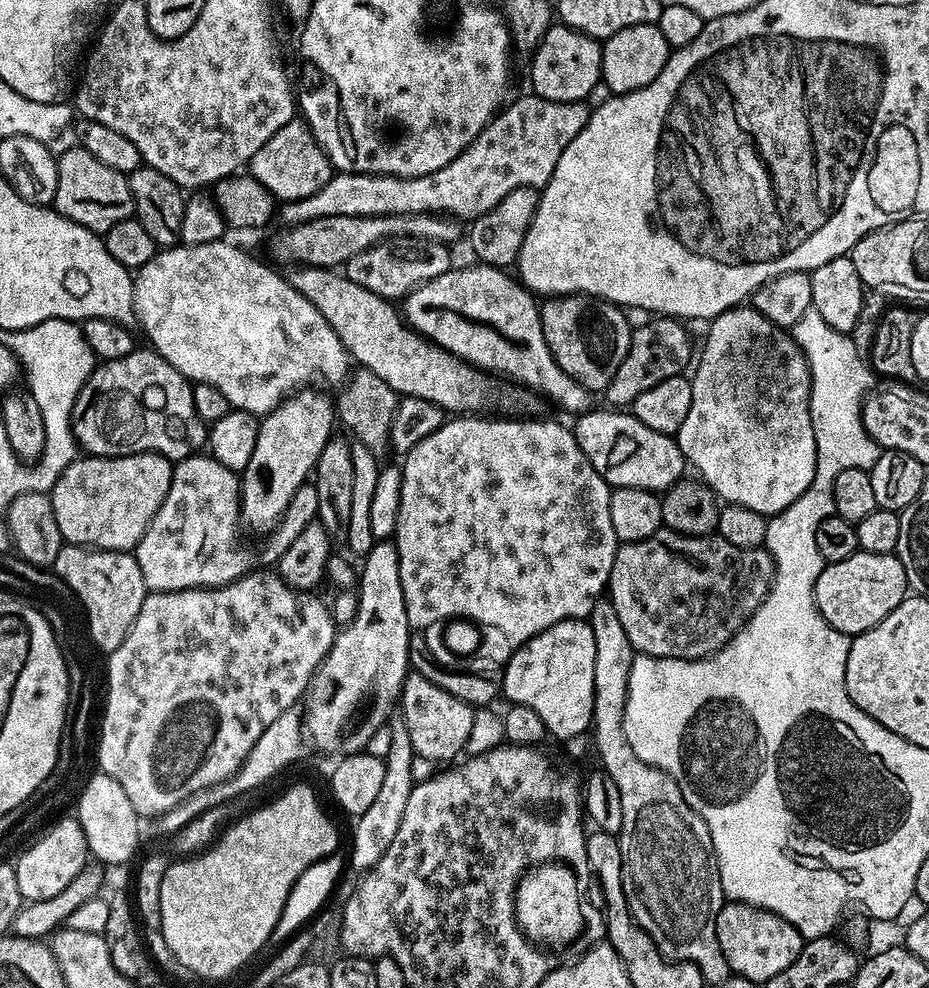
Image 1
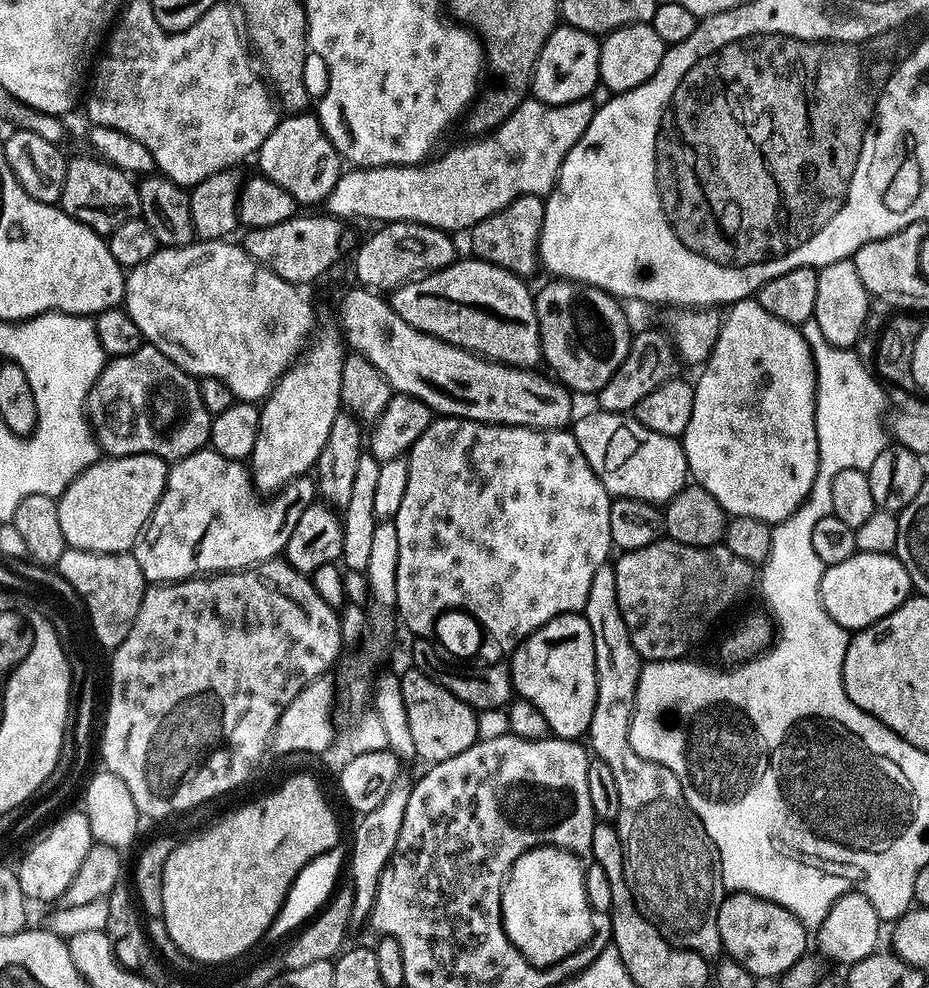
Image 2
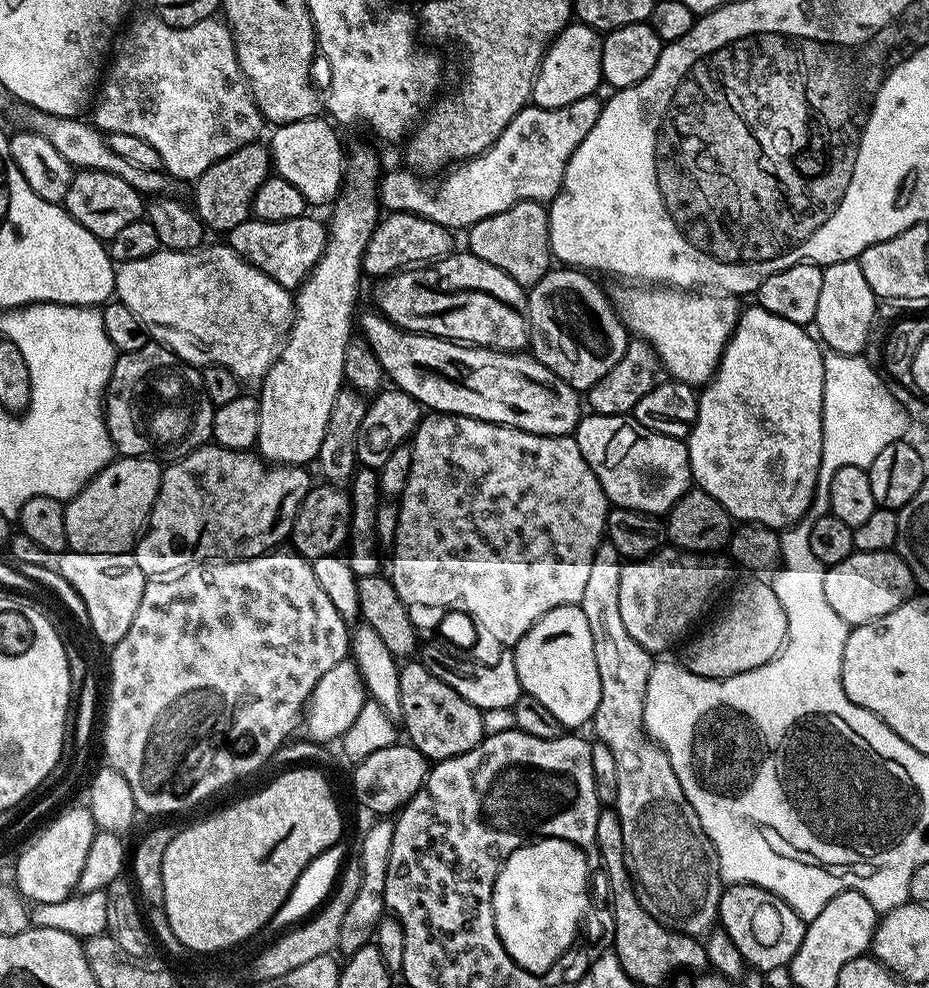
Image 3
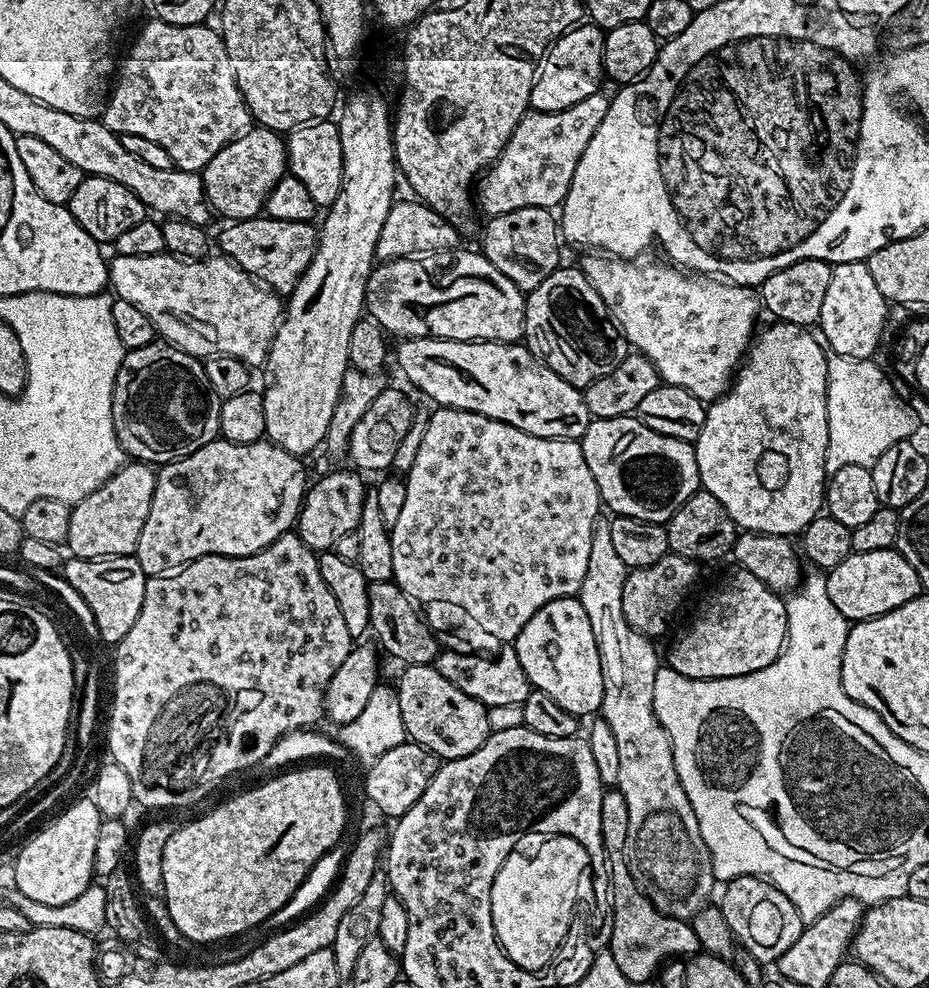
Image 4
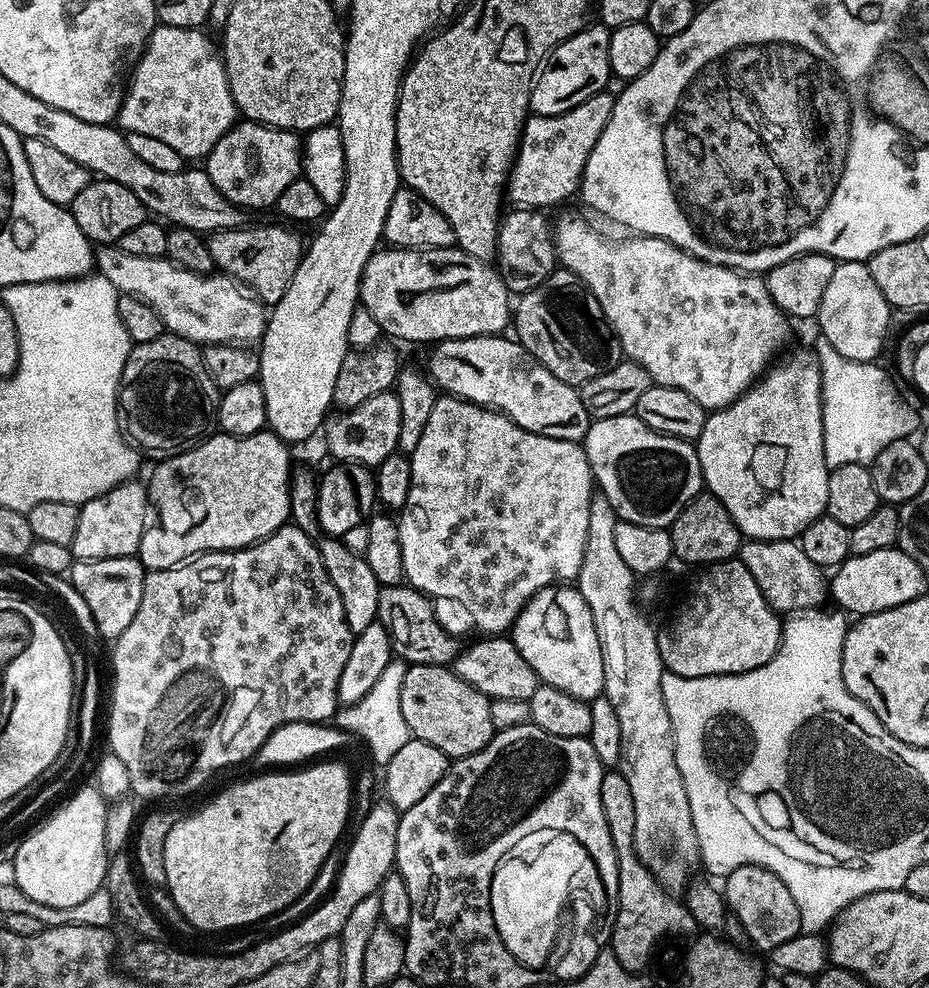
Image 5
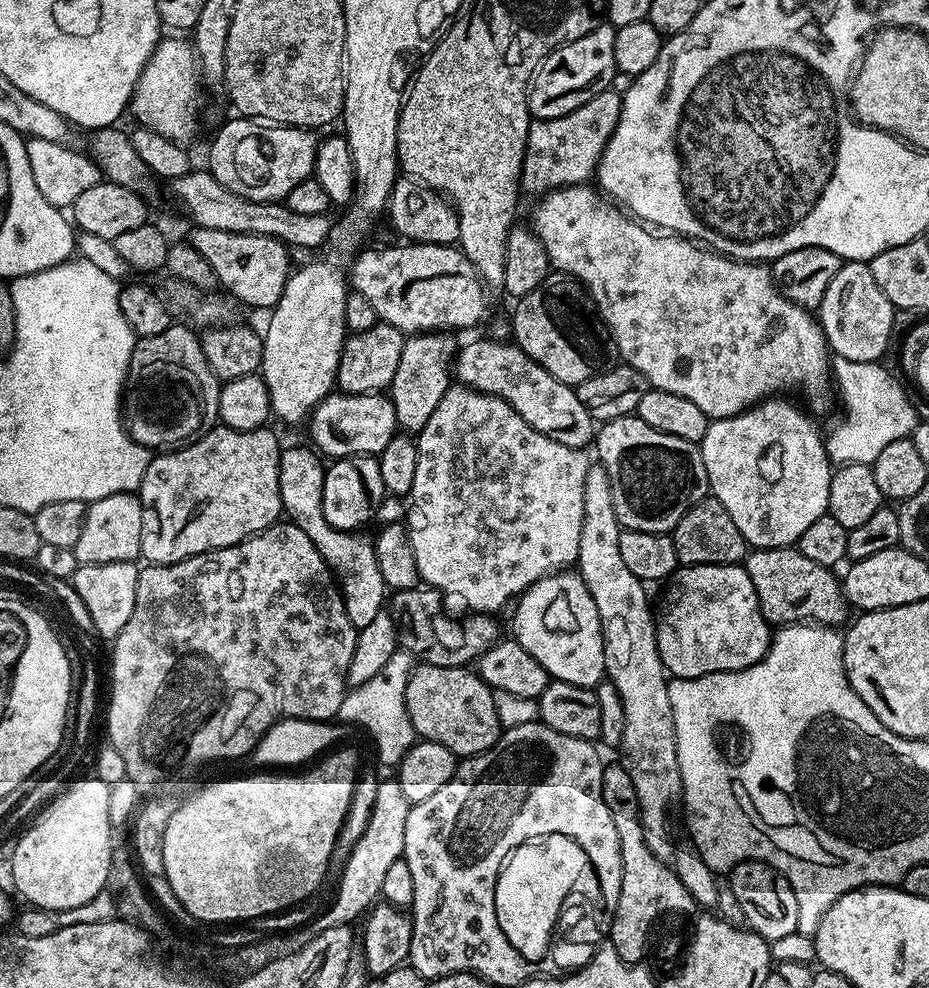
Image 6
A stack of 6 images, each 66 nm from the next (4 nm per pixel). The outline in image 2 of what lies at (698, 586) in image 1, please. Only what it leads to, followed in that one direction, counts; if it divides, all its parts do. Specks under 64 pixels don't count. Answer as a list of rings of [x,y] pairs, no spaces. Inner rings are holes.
[[[661,538],[650,546],[638,550],[620,552],[615,557],[616,589],[618,606],[628,627],[630,642],[638,650],[641,661],[683,660],[695,644],[700,644],[708,636],[708,631],[747,594],[753,591],[758,580],[757,569],[746,558],[738,558],[722,542],[714,546],[686,546]]]

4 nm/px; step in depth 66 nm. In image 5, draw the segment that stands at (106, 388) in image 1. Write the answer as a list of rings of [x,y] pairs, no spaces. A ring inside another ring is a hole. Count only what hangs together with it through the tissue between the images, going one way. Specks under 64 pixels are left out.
[[[165,334],[154,338],[154,342],[133,344],[116,392],[116,421],[133,445],[153,448],[159,454],[175,454],[213,435],[221,395],[206,370],[198,345],[193,340]]]

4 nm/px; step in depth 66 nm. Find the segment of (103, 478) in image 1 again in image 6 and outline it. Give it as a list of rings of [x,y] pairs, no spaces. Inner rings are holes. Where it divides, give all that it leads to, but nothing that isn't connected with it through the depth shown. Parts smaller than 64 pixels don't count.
[[[131,492],[122,494],[110,494],[106,498],[98,498],[87,505],[84,521],[82,522],[82,534],[78,542],[72,548],[82,564],[105,564],[106,562],[133,562],[141,559],[140,547],[142,546],[142,506],[139,495]]]

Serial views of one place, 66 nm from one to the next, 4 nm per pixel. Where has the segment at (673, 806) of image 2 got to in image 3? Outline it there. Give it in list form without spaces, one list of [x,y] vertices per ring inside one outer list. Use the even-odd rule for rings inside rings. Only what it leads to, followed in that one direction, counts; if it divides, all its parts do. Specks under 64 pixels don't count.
[[[601,542],[594,554],[590,579],[586,582],[586,590],[582,590],[579,603],[580,609],[586,614],[586,622],[590,622],[590,634],[594,634],[594,658],[598,662],[600,679],[600,701],[590,724],[591,727],[596,727],[595,739],[610,746],[610,754],[614,754],[614,763],[618,765],[618,798],[614,811],[619,814],[622,822],[624,865],[628,867],[628,876],[632,880],[632,889],[636,892],[638,902],[644,907],[646,914],[656,917],[670,931],[679,932],[681,936],[704,938],[713,931],[720,914],[722,881],[718,854],[714,850],[714,842],[710,842],[706,830],[702,830],[702,822],[698,822],[698,814],[694,806],[690,806],[678,782],[678,774],[674,774],[674,766],[670,766],[670,758],[644,731],[646,682],[650,678],[654,656],[653,653],[642,650],[642,646],[638,646],[638,642],[634,642],[634,638],[626,634],[622,613],[618,611],[618,578],[621,567],[622,557],[618,550],[614,550],[610,543]]]

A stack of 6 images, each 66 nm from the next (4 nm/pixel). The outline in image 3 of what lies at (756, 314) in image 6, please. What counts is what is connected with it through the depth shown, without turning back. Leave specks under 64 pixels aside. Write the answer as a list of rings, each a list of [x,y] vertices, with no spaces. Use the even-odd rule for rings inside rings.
[[[667,286],[620,287],[624,288],[611,289],[610,299],[629,333],[654,346],[671,379],[693,386],[707,384],[736,329],[742,311],[742,304],[736,301],[739,299],[732,294],[705,294]]]

